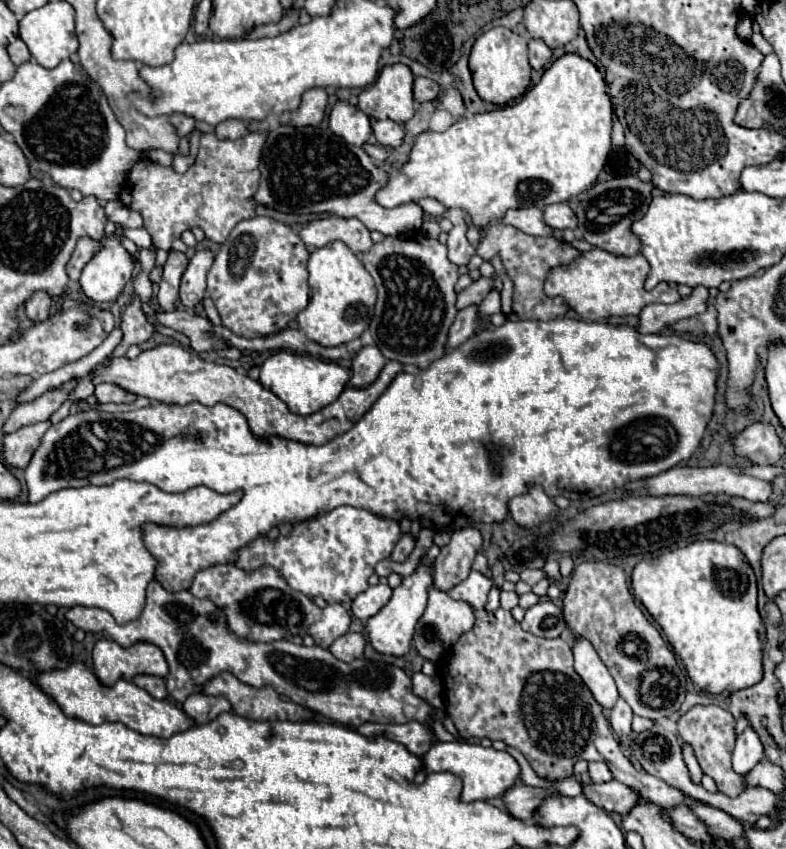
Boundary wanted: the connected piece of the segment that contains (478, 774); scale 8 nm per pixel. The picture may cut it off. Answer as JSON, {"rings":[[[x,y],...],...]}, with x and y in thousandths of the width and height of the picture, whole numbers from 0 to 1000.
{"rings":[[[555,873],[545,887],[537,889],[537,906],[527,915],[527,922],[537,922],[537,913],[547,908],[573,908],[588,918],[585,943],[618,943],[626,939],[636,939],[644,929],[654,925],[654,918],[662,913],[662,901],[644,885],[631,885],[628,880],[595,878],[595,875],[562,875]]]}

